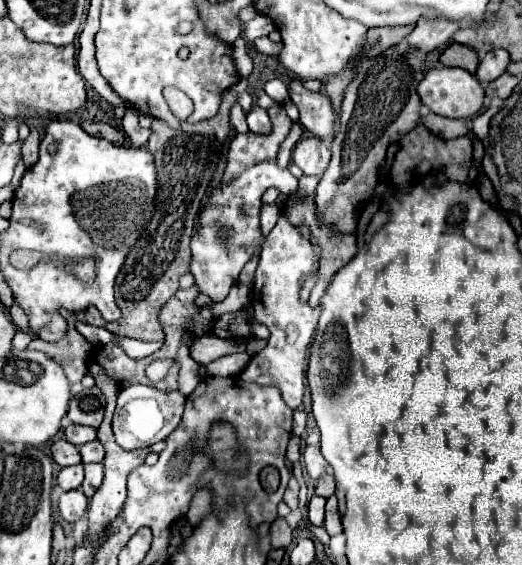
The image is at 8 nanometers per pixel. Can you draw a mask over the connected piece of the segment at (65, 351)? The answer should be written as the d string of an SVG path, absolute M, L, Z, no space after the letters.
M69 326L65 340L51 344L51 342L43 342L39 338L33 338L27 348L49 354L49 358L53 358L65 370L69 384L77 384L77 382L81 382L81 378L87 372L85 360L87 360L89 346L91 344L73 326Z

